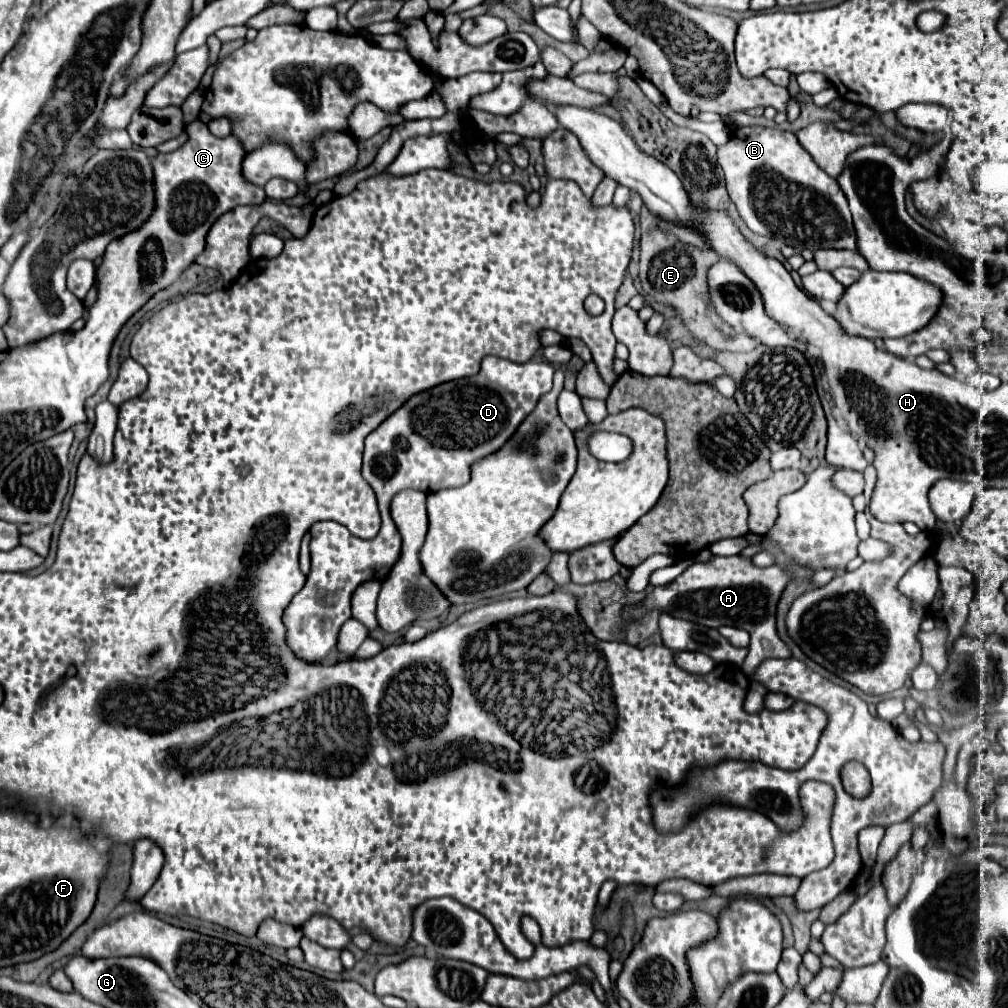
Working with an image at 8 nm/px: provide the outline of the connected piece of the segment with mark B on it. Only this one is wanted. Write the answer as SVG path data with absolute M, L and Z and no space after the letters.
M738 127L730 141L718 147L718 161L724 169L728 195L734 201L740 217L744 223L758 235L776 237L782 243L794 249L856 249L858 237L854 233L854 223L850 217L848 201L836 183L834 177L824 173L812 157L804 151L798 143L796 135L786 129L772 129L772 127Z

